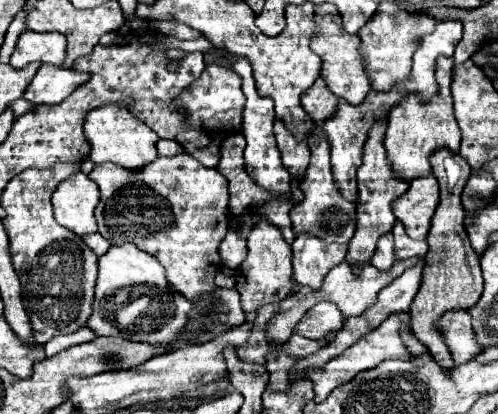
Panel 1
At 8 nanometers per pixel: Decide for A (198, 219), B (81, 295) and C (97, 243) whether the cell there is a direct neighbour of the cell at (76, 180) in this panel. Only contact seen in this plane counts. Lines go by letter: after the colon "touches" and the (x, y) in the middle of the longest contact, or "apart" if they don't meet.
A: touches (97, 202)
B: touches (52, 207)
C: touches (89, 233)

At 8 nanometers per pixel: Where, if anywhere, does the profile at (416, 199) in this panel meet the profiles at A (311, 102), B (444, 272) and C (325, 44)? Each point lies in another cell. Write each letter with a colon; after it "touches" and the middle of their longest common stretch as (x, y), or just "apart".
A: apart
B: touches (437, 203)
C: apart

